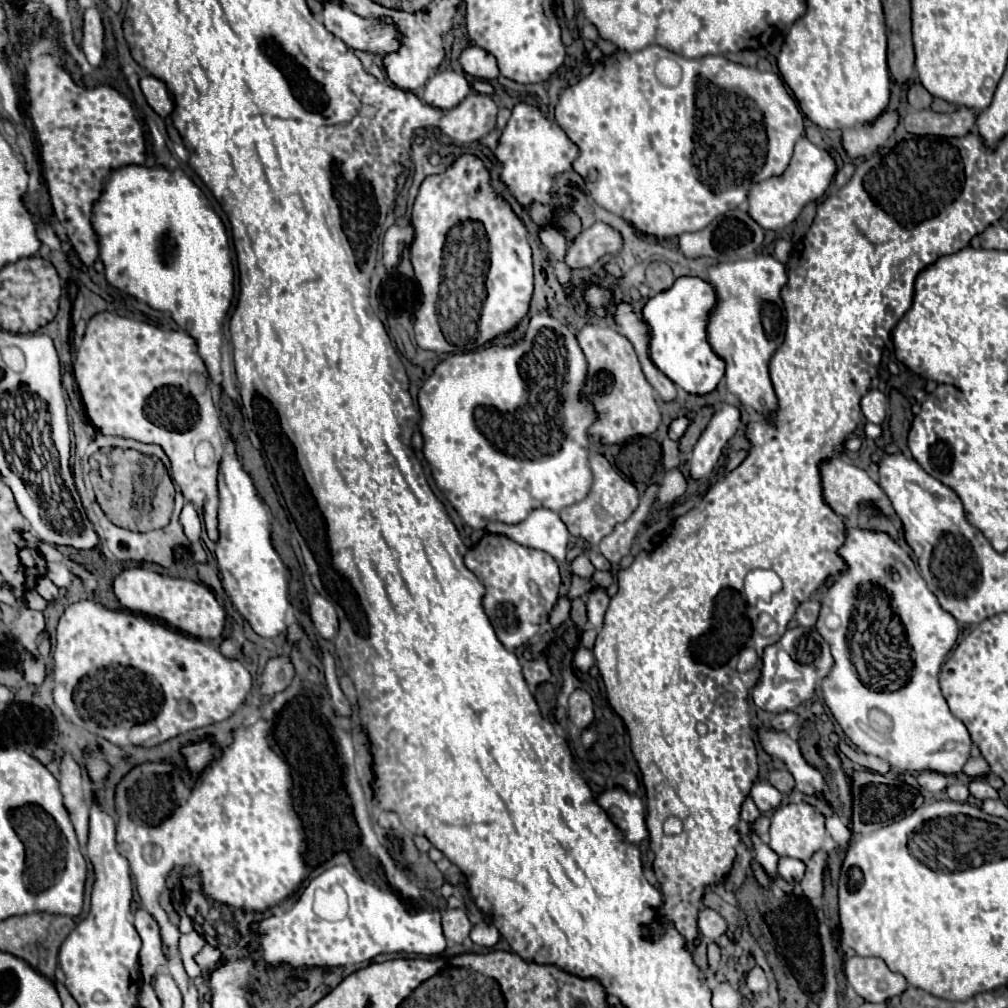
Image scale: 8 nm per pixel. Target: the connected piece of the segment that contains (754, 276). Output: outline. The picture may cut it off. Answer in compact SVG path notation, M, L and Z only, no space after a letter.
M757 255L753 259L737 259L737 261L723 261L715 263L707 269L707 283L715 289L717 303L709 313L707 323L707 339L713 351L725 361L727 371L727 387L733 395L741 399L741 403L753 407L757 413L765 415L777 409L777 397L769 379L769 359L775 349L783 343L785 335L785 307L781 299L781 289L787 283L787 269L781 261L771 255Z

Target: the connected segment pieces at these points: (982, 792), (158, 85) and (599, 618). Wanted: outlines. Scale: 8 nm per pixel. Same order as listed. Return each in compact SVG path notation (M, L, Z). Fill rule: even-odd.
M973 779L971 785L969 785L969 791L971 791L971 795L975 799L981 799L981 801L985 801L985 799L999 799L997 791L985 779Z
M151 75L143 77L143 79L141 79L141 91L143 91L147 103L149 103L161 117L169 117L169 115L173 113L175 103L173 103L173 99L171 99L171 93L169 93L167 85L165 85L161 79L151 77Z
M597 589L587 597L587 617L593 627L603 627L607 605L609 605L609 597L603 589Z

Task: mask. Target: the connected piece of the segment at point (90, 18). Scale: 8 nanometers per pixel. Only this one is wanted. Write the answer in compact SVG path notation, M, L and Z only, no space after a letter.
M97 9L85 11L85 25L83 25L83 41L81 49L91 63L91 67L99 67L103 61L103 21Z

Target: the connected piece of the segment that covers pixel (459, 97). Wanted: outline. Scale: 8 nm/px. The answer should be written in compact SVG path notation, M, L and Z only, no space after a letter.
M441 71L425 83L423 101L439 109L451 109L455 103L461 103L469 91L471 87L463 75L455 71Z

